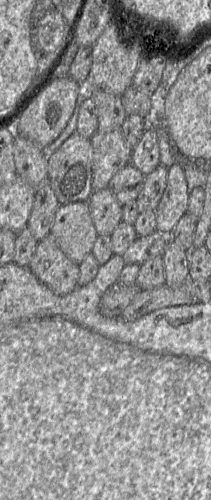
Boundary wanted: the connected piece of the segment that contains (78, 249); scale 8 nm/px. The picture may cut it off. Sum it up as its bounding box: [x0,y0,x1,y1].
[50,202,98,265]

